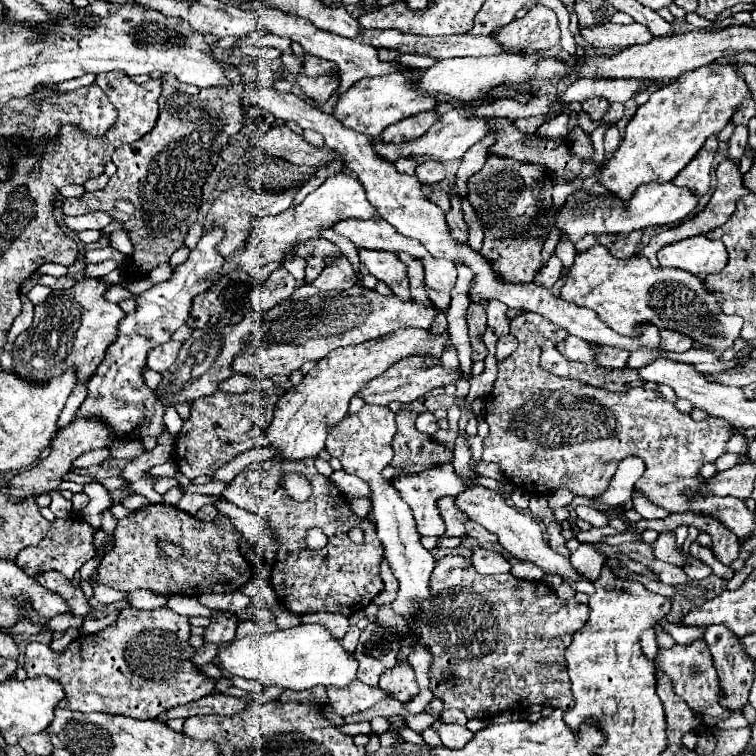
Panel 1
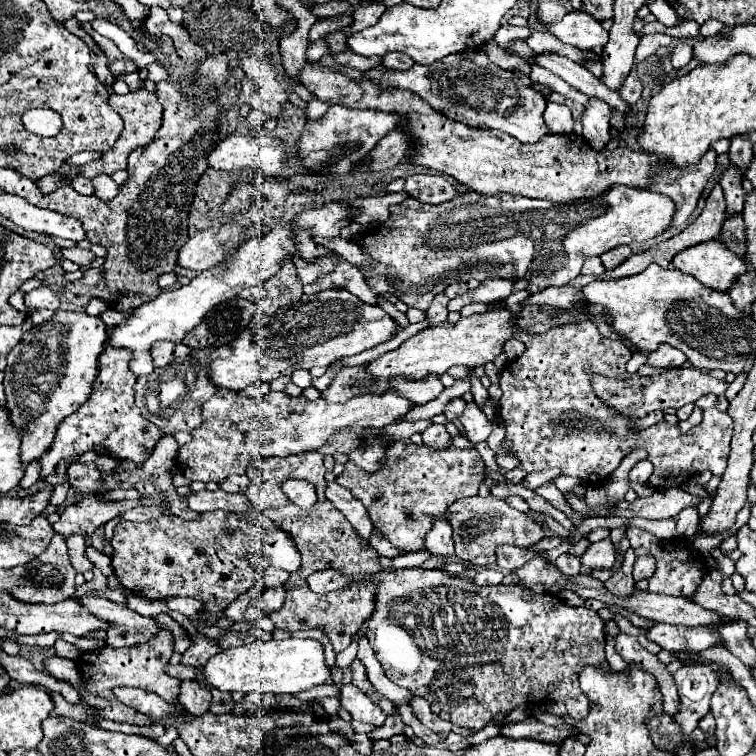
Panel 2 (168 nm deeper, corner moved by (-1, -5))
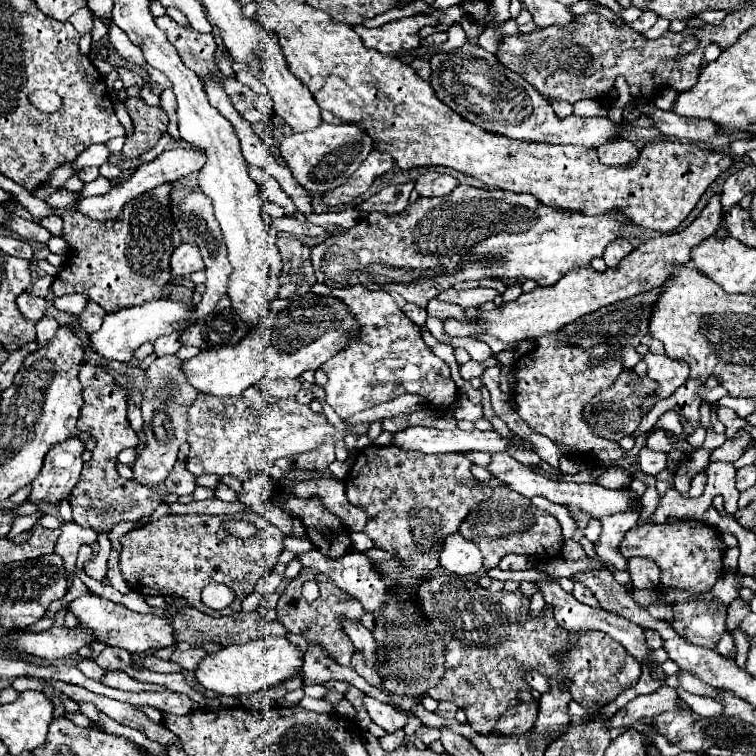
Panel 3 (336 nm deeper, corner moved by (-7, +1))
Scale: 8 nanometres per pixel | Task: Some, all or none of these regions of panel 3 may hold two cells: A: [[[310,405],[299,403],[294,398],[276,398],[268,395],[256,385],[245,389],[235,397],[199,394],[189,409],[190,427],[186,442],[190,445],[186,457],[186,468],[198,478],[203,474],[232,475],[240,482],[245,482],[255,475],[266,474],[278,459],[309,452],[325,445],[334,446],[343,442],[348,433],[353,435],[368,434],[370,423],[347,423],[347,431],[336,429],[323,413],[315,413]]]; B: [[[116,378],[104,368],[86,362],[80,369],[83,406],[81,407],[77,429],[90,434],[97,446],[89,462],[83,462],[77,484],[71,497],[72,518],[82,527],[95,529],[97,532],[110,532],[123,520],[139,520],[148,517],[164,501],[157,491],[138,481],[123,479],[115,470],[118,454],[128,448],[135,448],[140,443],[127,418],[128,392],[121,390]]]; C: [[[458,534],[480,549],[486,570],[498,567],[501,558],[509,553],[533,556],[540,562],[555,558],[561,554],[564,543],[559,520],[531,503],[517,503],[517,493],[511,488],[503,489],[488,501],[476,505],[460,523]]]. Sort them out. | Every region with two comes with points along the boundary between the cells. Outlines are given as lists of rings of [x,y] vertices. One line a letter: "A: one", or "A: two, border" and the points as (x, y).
A: one
B: one
C: one

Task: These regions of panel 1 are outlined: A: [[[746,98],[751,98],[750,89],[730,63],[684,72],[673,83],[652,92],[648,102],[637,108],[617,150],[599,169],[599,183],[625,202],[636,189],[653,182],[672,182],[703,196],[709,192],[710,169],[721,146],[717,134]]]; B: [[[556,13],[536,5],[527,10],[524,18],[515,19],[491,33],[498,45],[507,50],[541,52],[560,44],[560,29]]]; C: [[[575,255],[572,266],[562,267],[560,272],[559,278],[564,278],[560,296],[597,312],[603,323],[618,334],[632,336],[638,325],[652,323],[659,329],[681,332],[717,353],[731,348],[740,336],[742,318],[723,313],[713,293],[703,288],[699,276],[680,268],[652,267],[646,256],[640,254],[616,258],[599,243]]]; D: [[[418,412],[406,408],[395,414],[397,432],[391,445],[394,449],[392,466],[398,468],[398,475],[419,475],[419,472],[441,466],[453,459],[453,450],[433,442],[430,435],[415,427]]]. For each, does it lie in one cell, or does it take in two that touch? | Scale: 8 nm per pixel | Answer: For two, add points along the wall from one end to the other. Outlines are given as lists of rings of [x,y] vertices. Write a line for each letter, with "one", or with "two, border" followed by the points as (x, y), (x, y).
A: two, border (716, 135), (712, 134), (701, 145), (697, 153), (672, 181)
B: one
C: one
D: one

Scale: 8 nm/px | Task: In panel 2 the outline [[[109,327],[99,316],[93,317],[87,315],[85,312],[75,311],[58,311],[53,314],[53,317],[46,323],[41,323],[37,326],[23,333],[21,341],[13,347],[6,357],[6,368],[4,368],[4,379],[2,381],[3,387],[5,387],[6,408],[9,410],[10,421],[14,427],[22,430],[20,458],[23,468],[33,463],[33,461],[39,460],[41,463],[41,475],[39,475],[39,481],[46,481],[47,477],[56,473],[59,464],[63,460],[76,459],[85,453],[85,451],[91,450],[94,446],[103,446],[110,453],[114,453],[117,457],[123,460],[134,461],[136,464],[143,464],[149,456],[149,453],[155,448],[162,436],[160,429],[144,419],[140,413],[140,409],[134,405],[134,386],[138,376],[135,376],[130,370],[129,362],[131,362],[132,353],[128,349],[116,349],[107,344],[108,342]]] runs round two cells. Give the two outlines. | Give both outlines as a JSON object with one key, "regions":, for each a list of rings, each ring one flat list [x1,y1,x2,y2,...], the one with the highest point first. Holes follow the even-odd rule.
{"regions":[[[58,311,46,323,33,326,23,333,21,341,7,354,2,381,5,387,5,407,9,410,11,424,22,430,20,458,23,468,37,459,41,460,41,456,53,446,59,423,87,401,97,375,98,357,105,350,108,334,109,327,99,316,93,317,85,312]],[[106,344,98,357,98,371,94,386,87,401,71,416,64,418,56,429,53,446,41,456,39,481,56,473,63,460,76,459,94,446,103,446,123,460,143,464,162,436,160,429,144,419,140,409,134,405,134,386,138,376,130,370,132,353,128,349,116,349]]]}

